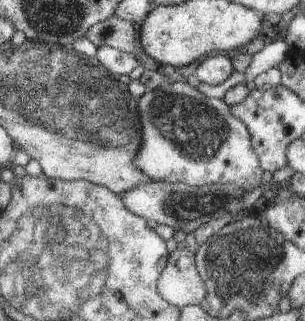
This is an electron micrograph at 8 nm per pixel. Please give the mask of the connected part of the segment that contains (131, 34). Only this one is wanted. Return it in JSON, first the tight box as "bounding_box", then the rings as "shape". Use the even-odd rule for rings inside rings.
{"bounding_box":[88,16,139,53],"shape":[[[116,16],[94,26],[88,38],[98,47],[112,46],[127,53],[139,49],[136,24]]]}

